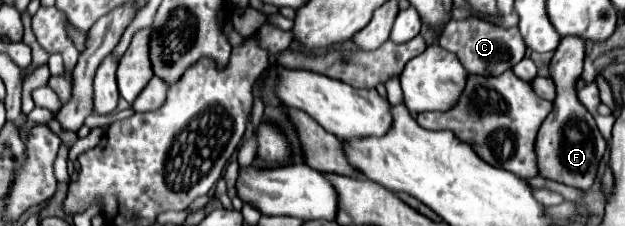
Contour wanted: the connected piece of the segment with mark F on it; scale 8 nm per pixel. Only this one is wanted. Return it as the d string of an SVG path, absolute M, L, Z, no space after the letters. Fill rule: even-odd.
M578 36L562 38L550 62L550 76L556 84L554 108L540 126L536 138L536 154L540 176L586 190L594 182L596 168L606 150L606 140L602 138L592 114L578 100L576 82L582 74L582 64L584 64L584 40Z

